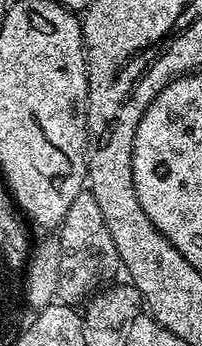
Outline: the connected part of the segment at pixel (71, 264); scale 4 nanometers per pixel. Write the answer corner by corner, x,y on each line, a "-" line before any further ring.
89,190
76,194
72,206
68,206
68,214
64,214
57,233
62,247
60,276
57,299
61,303
78,306
91,294
97,293
107,282
120,272
116,242
112,242
112,234
108,234
108,226
104,222
104,213
96,198

